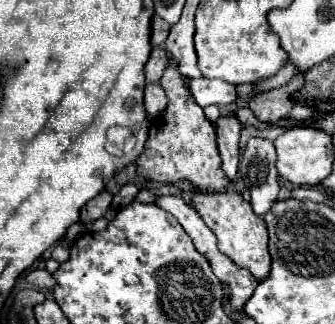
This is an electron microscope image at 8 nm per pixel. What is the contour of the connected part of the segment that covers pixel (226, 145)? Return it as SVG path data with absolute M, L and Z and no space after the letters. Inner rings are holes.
M222 116L214 122L218 134L218 148L222 156L222 170L232 180L238 170L238 138L242 124L234 116Z

